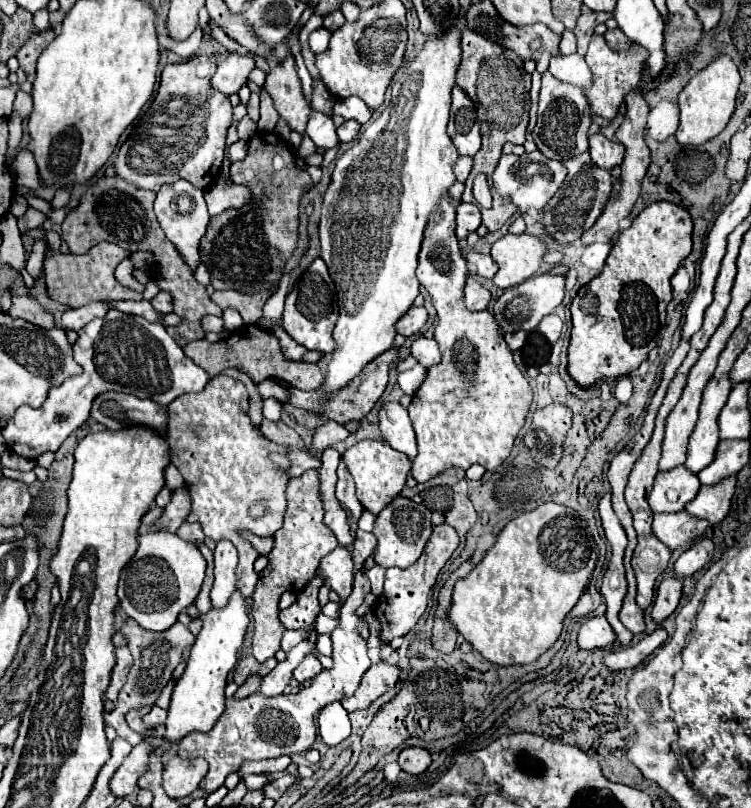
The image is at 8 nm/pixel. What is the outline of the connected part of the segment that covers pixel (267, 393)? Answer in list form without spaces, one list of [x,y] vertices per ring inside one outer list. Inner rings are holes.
[[[269,379],[259,383],[257,385],[257,391],[263,400],[269,397],[275,397],[283,404],[288,402],[288,393],[286,387]]]

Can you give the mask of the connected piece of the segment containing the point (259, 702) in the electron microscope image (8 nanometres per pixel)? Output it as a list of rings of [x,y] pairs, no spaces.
[[[363,568],[357,570],[355,582],[353,582],[353,592],[345,600],[341,608],[341,630],[333,630],[331,640],[333,640],[333,668],[323,670],[319,676],[313,678],[313,684],[299,694],[281,694],[281,696],[263,696],[259,692],[237,700],[237,698],[227,698],[225,702],[225,712],[221,718],[215,722],[213,730],[209,734],[189,734],[189,738],[183,738],[177,746],[177,756],[179,758],[205,758],[209,764],[207,776],[201,780],[199,788],[205,792],[215,792],[219,786],[223,786],[227,774],[239,772],[239,766],[245,760],[265,760],[265,758],[279,758],[283,754],[297,754],[305,752],[313,746],[317,738],[317,726],[315,718],[317,714],[331,702],[339,702],[343,698],[353,696],[357,690],[361,676],[367,672],[371,666],[371,660],[367,656],[365,640],[357,634],[357,622],[361,620],[355,614],[355,608],[363,604],[365,594],[369,594],[369,578]]]

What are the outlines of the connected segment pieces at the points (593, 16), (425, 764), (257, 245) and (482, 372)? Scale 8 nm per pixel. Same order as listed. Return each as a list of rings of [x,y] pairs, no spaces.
[[[585,12],[585,14],[579,16],[577,26],[575,26],[575,30],[573,30],[575,36],[577,36],[577,54],[585,56],[587,44],[589,44],[591,36],[593,36],[593,28],[595,28],[599,22],[607,22],[609,18],[613,18],[613,14],[607,14],[607,12],[601,12],[601,14],[597,14],[597,12]]]
[[[405,748],[399,754],[397,762],[399,762],[403,772],[409,772],[409,774],[417,776],[417,774],[423,774],[429,768],[431,754],[425,748]]]
[[[265,132],[249,140],[249,152],[245,160],[231,164],[231,180],[235,184],[249,186],[253,190],[253,200],[239,210],[227,210],[211,218],[207,226],[207,234],[201,238],[201,260],[211,274],[211,284],[215,290],[231,288],[231,290],[239,290],[247,294],[257,294],[259,290],[279,284],[283,276],[283,266],[297,246],[299,200],[305,194],[305,188],[311,188],[313,182],[307,172],[301,172],[295,168],[293,152],[287,148],[287,144],[279,136],[265,134]]]
[[[445,198],[441,200],[439,210],[427,220],[419,252],[417,278],[421,286],[425,286],[431,294],[433,306],[439,316],[439,324],[435,326],[433,338],[439,344],[441,362],[427,368],[427,376],[419,390],[413,394],[413,400],[407,408],[419,444],[419,454],[413,460],[411,476],[417,482],[427,482],[451,466],[467,470],[473,464],[481,464],[487,470],[495,470],[509,456],[517,432],[525,424],[531,406],[531,386],[525,374],[521,374],[521,370],[515,366],[513,354],[491,312],[469,312],[465,308],[463,286],[467,278],[467,260],[463,258],[459,250],[459,240],[455,236],[455,206],[451,206]]]

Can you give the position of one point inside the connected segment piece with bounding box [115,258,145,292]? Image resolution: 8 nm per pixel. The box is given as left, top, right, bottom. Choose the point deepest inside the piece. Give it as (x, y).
(123, 273)

